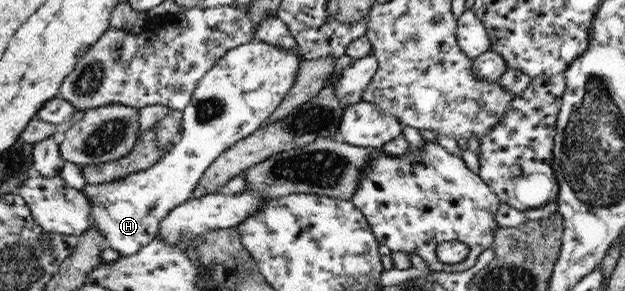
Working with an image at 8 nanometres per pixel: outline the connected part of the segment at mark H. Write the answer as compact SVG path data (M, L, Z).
M252 40L248 44L233 48L199 80L191 102L182 111L180 134L157 164L116 181L102 184L86 183L81 191L91 204L91 216L95 227L102 232L103 238L108 239L110 248L117 250L120 257L127 257L135 255L151 243L162 227L162 220L179 204L192 198L192 191L215 160L239 140L254 134L271 118L296 83L301 61L304 60L298 47L281 49L273 44Z

